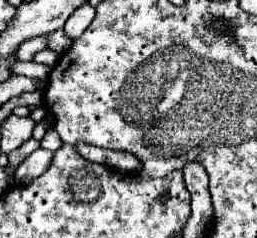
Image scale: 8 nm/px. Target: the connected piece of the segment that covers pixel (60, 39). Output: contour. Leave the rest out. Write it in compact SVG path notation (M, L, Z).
M63 29L55 31L53 35L49 35L49 49L57 51L57 53L65 53L65 51L69 49L69 43L71 43L71 39L67 39L67 37L65 37Z

